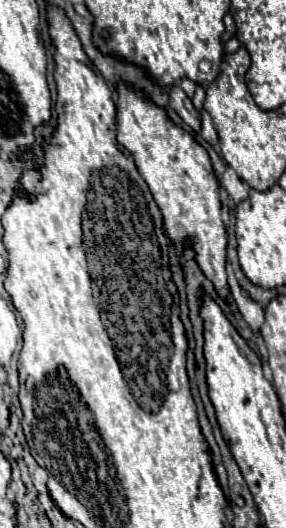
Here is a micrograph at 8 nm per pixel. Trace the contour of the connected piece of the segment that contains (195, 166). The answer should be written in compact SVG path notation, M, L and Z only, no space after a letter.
M120 84L118 96L118 142L132 152L136 168L148 184L164 218L166 236L176 246L190 246L196 252L198 268L214 284L220 298L228 302L226 274L226 230L220 218L218 180L214 176L208 152L182 128L168 122L162 108L144 102L134 90Z

